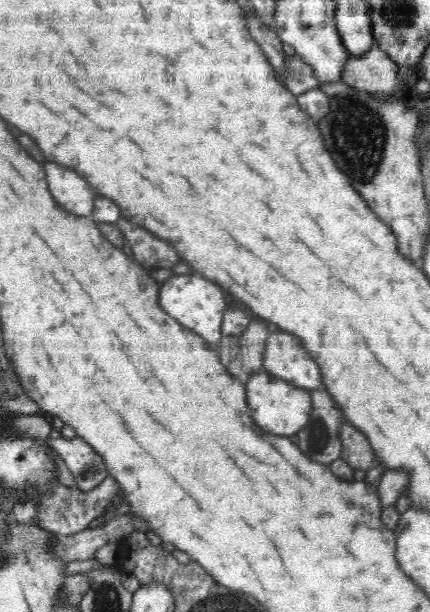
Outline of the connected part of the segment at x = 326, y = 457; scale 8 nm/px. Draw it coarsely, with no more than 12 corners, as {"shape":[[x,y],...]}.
{"shape":[[325,388],[310,391],[299,449],[318,463],[341,458],[339,427],[349,423]]}

